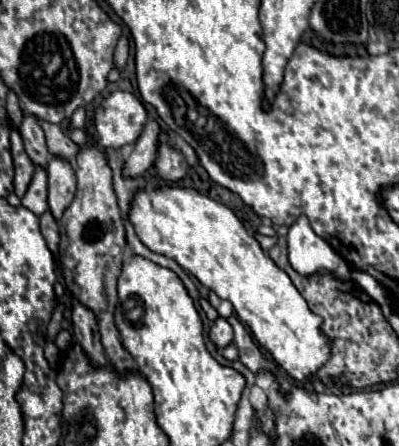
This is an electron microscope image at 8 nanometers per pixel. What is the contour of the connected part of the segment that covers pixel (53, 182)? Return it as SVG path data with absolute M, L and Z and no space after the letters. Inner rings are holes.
M52 157L52 161L46 167L46 173L48 173L48 205L52 215L60 219L76 193L76 175L72 165L62 157Z

